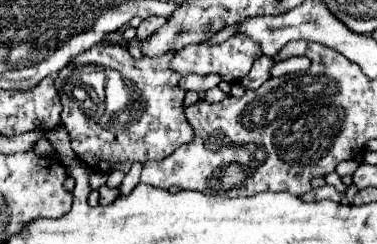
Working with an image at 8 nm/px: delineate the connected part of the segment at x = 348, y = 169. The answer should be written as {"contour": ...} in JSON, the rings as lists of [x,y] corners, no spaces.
{"contour":[[[351,159],[351,160],[346,160],[343,162],[340,162],[336,168],[335,168],[335,172],[340,176],[340,177],[344,177],[347,175],[352,175],[356,169],[358,168],[360,162],[358,162],[355,159]]]}

